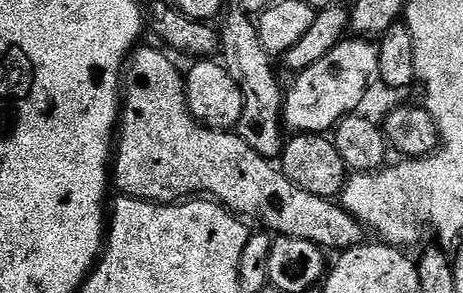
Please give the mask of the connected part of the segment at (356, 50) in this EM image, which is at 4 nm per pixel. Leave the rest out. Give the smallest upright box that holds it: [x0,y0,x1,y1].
[283,38,380,134]

